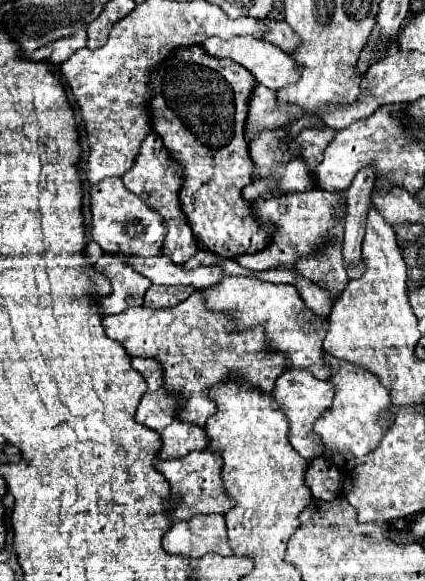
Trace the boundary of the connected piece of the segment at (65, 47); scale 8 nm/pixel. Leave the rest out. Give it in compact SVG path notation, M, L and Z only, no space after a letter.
M76 31L74 35L56 41L56 43L54 43L54 51L52 51L52 55L50 55L48 61L50 61L52 65L58 67L58 65L60 65L62 61L66 61L66 59L76 51L76 49L86 47L86 41L88 41L86 31Z

